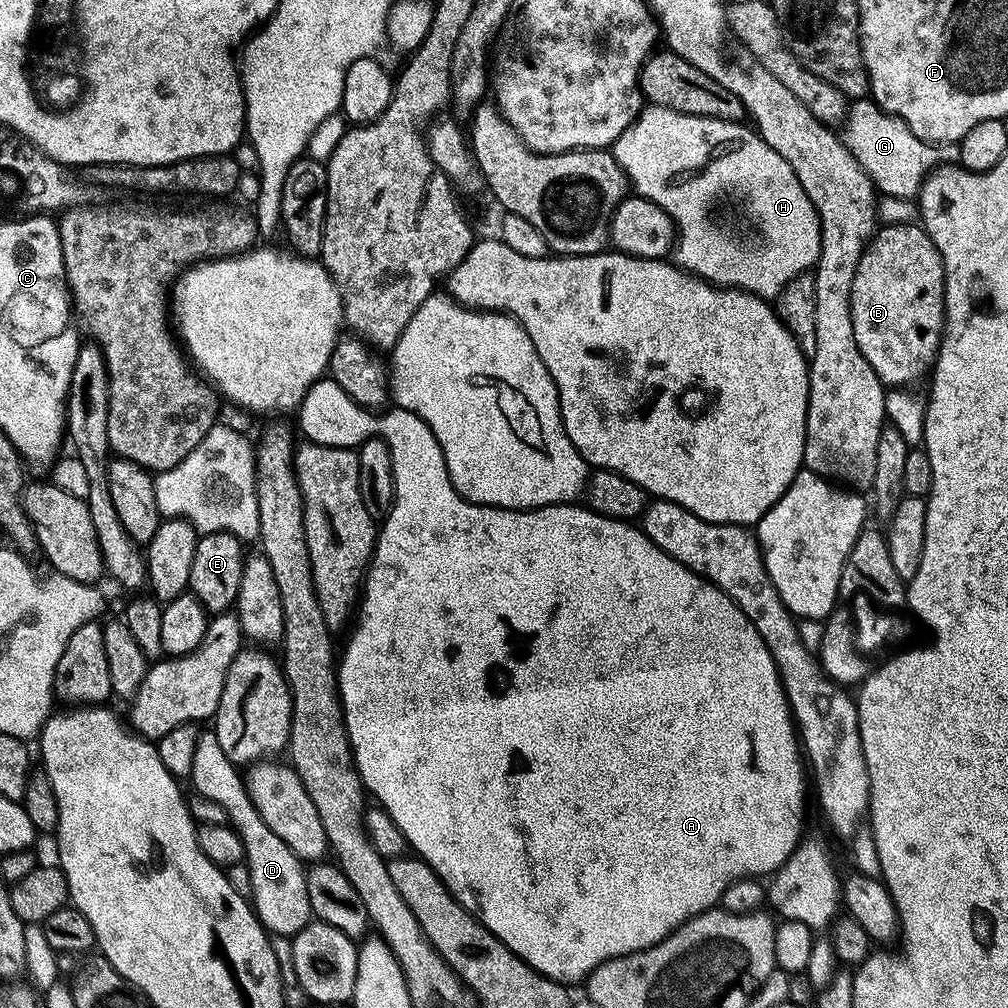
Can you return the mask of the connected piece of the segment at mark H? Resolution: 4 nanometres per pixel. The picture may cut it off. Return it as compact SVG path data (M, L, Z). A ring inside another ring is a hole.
M648 106L641 111L632 125L616 139L615 144L611 145L610 151L616 157L616 161L620 163L620 169L627 176L628 183L634 189L635 195L644 196L650 202L657 204L671 218L673 224L676 225L678 239L674 244L674 260L685 272L690 272L693 276L699 276L700 279L707 280L709 284L725 288L741 288L743 292L752 292L755 296L775 298L786 286L786 282L790 282L802 272L815 269L816 260L820 257L820 219L816 214L816 207L812 205L810 198L806 198L806 190L802 190L802 182L798 182L798 174L794 174L794 170L790 170L790 162L786 162L786 158L782 158L782 154L778 154L778 150L771 148L760 137L759 132L753 130L747 123L735 120L715 120L705 116L691 116L690 114L675 112L669 108ZM687 172L712 172L712 176L684 176ZM719 196L733 196L744 207L744 212L748 215L749 222L756 227L756 236L750 237L749 240L740 238L732 232L727 232L722 225L715 224L708 217L708 207Z

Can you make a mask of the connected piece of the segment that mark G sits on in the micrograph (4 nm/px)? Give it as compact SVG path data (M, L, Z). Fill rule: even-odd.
M868 98L855 99L849 105L842 125L842 139L871 178L873 187L885 196L915 197L932 168L941 163L957 163L960 156L957 145L928 145L918 139L904 120L881 111L875 101Z

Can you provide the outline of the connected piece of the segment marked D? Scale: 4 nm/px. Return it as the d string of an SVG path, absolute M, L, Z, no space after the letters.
M201 731L198 747L194 750L194 766L190 783L193 784L195 795L210 798L210 802L218 802L222 810L226 810L228 823L242 838L244 847L244 864L250 874L250 903L260 919L261 924L276 938L295 938L306 925L313 923L314 917L310 906L310 894L306 891L308 873L305 865L270 830L270 826L258 814L254 802L248 793L248 786L241 769L230 758L219 744L215 731Z

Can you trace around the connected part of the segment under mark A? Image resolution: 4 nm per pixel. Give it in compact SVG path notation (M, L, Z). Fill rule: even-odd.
M321 378L321 379L319 379L319 380L315 380L315 381L314 381L314 383L312 383L312 385L310 385L310 386L309 386L309 388L308 388L308 389L307 389L307 390L306 390L306 394L305 394L305 395L304 395L304 397L303 397L303 398L302 398L302 402L301 402L301 403L300 403L300 406L299 406L299 409L298 409L298 417L299 417L299 416L300 416L300 428L301 428L301 430L302 430L302 431L304 431L304 432L305 432L305 434L306 434L306 435L308 435L308 436L305 436L305 437L307 437L307 439L308 439L308 440L309 440L309 441L312 441L312 442L323 442L323 443L325 443L325 444L334 444L334 445L336 445L336 447L337 447L337 448L351 448L351 449L355 449L355 448L356 448L356 447L357 447L357 446L359 446L359 445L361 445L361 444L363 444L363 443L364 443L364 441L366 441L366 440L371 440L371 439L373 439L373 438L376 438L376 437L379 437L379 439L381 439L381 440L384 440L384 441L385 441L385 442L386 442L386 446L390 446L390 454L391 454L391 455L392 455L392 465L393 465L393 466L394 466L394 482L395 482L395 483L396 483L396 501L395 501L395 502L393 502L393 503L392 503L392 509L390 509L390 510L389 510L389 512L388 512L388 515L387 515L387 516L385 516L385 517L383 517L383 520L382 520L382 523L381 523L381 524L380 524L380 525L379 525L379 528L378 528L378 535L377 535L377 538L376 538L376 549L374 549L374 551L373 551L373 552L372 552L372 563L371 563L371 564L369 564L369 565L368 565L368 570L367 570L367 573L366 573L366 575L365 575L365 577L364 577L364 579L363 579L363 581L362 581L362 595L361 595L361 596L360 596L360 597L359 597L359 600L358 600L358 611L357 611L357 612L356 612L356 613L355 613L355 616L354 616L354 623L353 623L353 624L352 624L352 625L351 625L351 628L352 628L352 627L353 627L353 628L352 628L352 637L350 637L350 638L349 638L349 640L348 640L348 645L346 645L346 646L345 646L345 648L344 648L344 653L343 653L343 652L342 652L342 651L341 651L341 652L340 652L340 653L339 653L339 656L338 656L338 667L337 667L337 669L336 669L336 687L337 687L337 688L339 688L339 690L340 690L340 704L341 704L341 706L342 706L342 707L343 707L343 708L344 708L344 725L345 725L345 726L346 726L346 734L347 734L347 735L348 735L348 741L349 741L349 742L350 742L350 746L351 746L351 747L352 747L352 761L354 761L354 763L355 763L355 764L356 764L356 769L357 769L357 770L358 770L358 774L359 774L359 775L360 775L360 780L361 780L361 782L362 782L362 783L363 783L363 784L364 784L364 786L365 786L365 789L366 789L366 792L367 792L367 795L368 795L368 796L369 796L369 797L371 797L371 799L372 799L372 796L373 796L373 798L374 798L374 799L376 799L376 800L373 800L373 801L375 801L375 803L376 803L376 804L377 804L377 805L379 805L379 807L381 807L381 808L383 808L383 809L384 809L384 811L385 811L385 812L388 812L388 813L389 813L389 814L390 814L390 818L391 818L391 819L392 819L392 821L394 821L394 823L395 823L395 824L396 824L396 825L397 825L397 826L398 826L398 830L402 830L402 834L403 834L403 835L404 835L404 839L405 839L405 841L406 841L406 844L407 844L407 847L408 847L408 848L409 848L409 849L411 849L411 851L412 851L412 852L413 852L413 853L415 853L415 855L416 855L416 856L417 856L417 857L419 857L419 859L422 859L422 860L424 860L424 861L426 861L426 862L427 862L427 864L428 864L428 865L429 865L429 866L431 866L431 868L432 868L432 869L433 869L433 870L434 870L434 874L435 874L435 875L436 875L436 877L437 877L437 878L439 878L439 879L440 879L440 880L441 880L441 882L443 882L443 884L445 884L445 886L447 886L447 887L448 887L448 889L449 889L449 890L450 890L450 894L451 894L451 895L452 895L452 896L453 896L453 897L454 897L454 899L455 899L455 900L457 900L457 902L459 902L459 903L460 903L460 905L461 905L461 906L462 906L462 907L464 907L464 909L465 909L465 910L467 910L467 911L468 911L468 912L471 912L471 913L472 913L472 915L473 915L473 916L475 916L475 917L477 917L477 918L478 918L478 919L479 919L479 921L480 921L480 923L481 923L481 924L484 924L484 925L485 925L485 926L486 926L486 930L490 930L490 931L491 931L491 932L493 932L493 933L494 933L494 934L495 934L495 935L496 935L496 937L497 937L497 938L498 938L498 939L499 939L499 940L501 940L501 942L503 942L503 943L504 943L504 945L505 945L505 946L506 946L506 947L508 947L508 948L509 948L509 950L511 950L511 952L513 952L513 953L514 953L514 954L518 954L518 958L522 958L522 962L526 962L526 963L527 963L527 964L529 964L529 965L530 965L530 967L531 967L531 968L533 968L533 969L534 969L534 970L538 970L538 971L539 971L539 972L540 972L540 973L542 973L542 975L543 975L543 976L545 976L545 977L546 977L546 978L550 978L550 979L551 979L551 980L557 980L557 982L558 982L558 983L560 983L560 984L563 984L563 985L565 985L565 986L573 986L573 985L572 985L572 984L576 984L576 983L578 983L578 982L579 982L579 980L580 980L580 983L581 983L581 982L584 982L584 981L587 981L587 978L588 978L588 976L589 976L589 974L591 974L591 973L592 973L592 971L593 971L593 970L594 970L594 969L595 969L595 968L597 968L597 966L599 966L599 965L600 965L600 964L601 964L601 963L602 963L602 962L606 962L606 961L607 961L607 960L610 960L610 959L612 959L612 957L613 957L613 956L625 956L625 955L626 955L626 954L630 954L630 953L631 953L631 952L641 952L641 951L642 951L642 950L646 950L646 949L647 949L647 948L649 948L649 947L650 947L650 946L654 946L654 945L655 945L655 944L657 944L657 943L658 943L658 942L662 942L662 941L663 941L663 940L665 940L665 939L666 939L666 938L667 938L667 937L668 937L668 936L669 936L669 934L671 934L671 932L673 932L673 931L674 931L674 930L678 930L678 929L679 929L679 928L680 928L680 927L681 927L681 926L682 926L682 925L683 925L683 924L685 924L685 923L686 923L686 921L687 921L687 920L689 920L689 919L690 919L690 918L694 918L694 917L695 917L695 916L697 916L697 915L698 915L698 914L702 914L702 913L703 913L703 912L706 912L706 911L708 911L708 909L709 909L709 908L714 908L714 907L717 907L717 905L719 905L719 903L720 903L720 899L721 899L721 898L722 898L722 894L723 894L723 893L724 893L724 891L725 891L725 890L726 890L726 886L730 886L730 885L731 885L731 884L733 884L733 883L734 883L734 882L738 882L738 881L739 881L739 880L747 880L747 879L749 879L749 878L760 878L760 877L763 877L763 875L762 875L762 874L763 874L763 872L768 872L768 873L767 873L767 874L772 874L772 873L775 873L775 871L776 871L776 869L777 869L777 868L781 868L781 866L782 866L782 865L784 865L784 864L785 864L785 863L786 863L786 861L788 861L788 859L789 859L789 858L790 858L790 854L791 854L791 853L792 853L792 851L794 851L794 849L796 849L796 846L797 846L797 844L799 844L799 843L800 843L800 841L801 841L801 839L802 839L802 837L803 837L803 836L804 836L804 835L805 835L805 832L804 832L804 776L805 776L805 780L806 780L806 764L805 764L805 761L804 761L804 760L803 760L803 759L802 759L802 744L801 744L801 741L800 741L800 740L799 740L799 739L798 739L798 729L797 729L797 727L796 727L796 725L795 725L795 723L794 723L794 721L793 721L793 718L792 718L792 709L791 709L791 708L789 708L789 706L788 706L788 699L787 699L787 698L786 698L786 694L785 694L785 693L784 693L784 686L783 686L783 684L781 684L781 683L780 683L780 672L779 672L779 670L777 670L777 669L776 669L776 663L775 663L775 662L774 662L774 658L773 658L773 657L772 657L772 655L771 655L771 654L770 654L770 650L769 650L769 649L768 649L768 647L767 647L767 646L766 646L766 642L765 642L765 641L764 641L764 639L763 639L763 638L762 638L762 634L758 634L758 630L757 630L757 629L756 629L756 628L755 628L755 627L754 627L754 625L753 625L753 624L752 624L752 623L751 623L751 622L750 622L750 618L749 618L749 617L748 617L748 615L746 615L746 614L745 614L745 612L744 612L744 611L742 611L742 610L741 610L741 609L740 609L740 607L738 607L738 605L737 605L737 604L736 604L736 603L734 603L734 601L732 601L732 599L730 599L730 598L729 598L729 597L728 597L728 596L727 596L727 595L726 595L726 594L725 594L725 593L724 593L724 591L722 591L722 589L720 589L720 588L715 588L715 587L714 587L714 586L713 586L713 584L710 584L710 583L708 583L708 581L707 581L707 579L705 579L705 577L703 577L703 576L699 576L699 575L698 575L698 574L697 574L697 572L691 572L691 570L690 570L690 569L689 569L689 568L688 568L688 567L686 567L686 566L685 566L685 564L683 564L683 563L682 563L682 562L678 562L678 561L677 561L677 560L675 560L675 559L674 559L674 557L673 557L673 556L671 556L671 555L670 555L670 554L666 554L666 553L665 553L665 552L664 552L664 551L663 551L663 550L661 550L661 548L659 548L659 546L657 546L657 544L655 544L655 543L654 543L654 542L650 542L650 538L649 538L649 537L648 537L648 535L647 535L647 534L646 534L646 533L644 533L644 532L643 532L643 530L641 530L641 529L640 529L640 528L639 528L639 527L637 527L637 525L636 525L636 528L635 528L635 526L634 526L634 525L635 525L635 523L632 523L632 522L629 522L629 521L627 521L627 520L622 520L622 519L619 519L619 518L617 518L617 517L614 517L614 516L606 516L606 515L603 515L603 514L601 514L601 513L598 513L598 512L593 512L593 511L592 511L592 509L591 509L591 508L589 508L589 507L587 507L587 506L581 506L581 508L579 508L579 506L578 506L578 505L579 505L579 503L576 503L576 502L573 502L573 503L570 503L570 504L551 504L551 505L550 505L550 506L542 506L542 507L541 507L541 508L495 508L495 507L494 507L494 506L490 506L490 505L489 505L489 504L475 504L475 503L474 503L474 502L470 502L470 501L469 501L469 500L466 500L466 499L464 499L464 497L463 497L463 496L460 496L460 495L459 495L459 494L458 494L458 490L457 490L457 489L456 489L456 488L455 488L455 486L454 486L454 485L452 485L452 483L451 483L451 482L450 482L450 478L449 478L449 477L448 477L448 472L447 472L447 471L446 471L446 469L445 469L445 468L444 468L444 455L443 455L443 454L442 454L442 446L438 446L438 438L434 438L434 434L433 434L433 433L432 433L432 431L431 431L431 430L430 430L430 426L426 426L426 422L422 422L422 418L418 418L418 414L414 414L414 413L413 413L413 412L411 412L411 411L410 411L410 410L406 410L406 409L405 409L405 408L397 408L397 407L395 407L395 406L392 406L392 407L389 407L389 408L388 408L388 409L387 409L387 410L384 410L384 411L381 411L381 412L380 412L380 413L379 413L379 414L377 414L377 413L376 413L376 412L375 412L375 411L372 411L372 410L365 410L365 409L363 409L363 408L361 408L361 407L360 407L360 405L359 405L359 404L356 404L356 403L355 403L355 402L354 402L354 401L352 401L352 400L351 400L351 398L349 398L349 397L348 397L348 396L347 396L347 394L345 394L345 393L344 393L344 392L343 392L343 391L342 391L342 390L341 390L341 388L339 388L339 386L337 386L337 384L336 384L336 383L334 383L334 381L332 381L332 380L331 380L331 379L330 379L330 378Z

